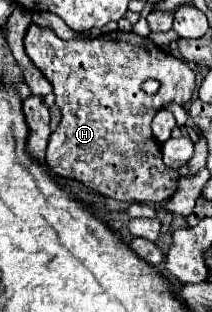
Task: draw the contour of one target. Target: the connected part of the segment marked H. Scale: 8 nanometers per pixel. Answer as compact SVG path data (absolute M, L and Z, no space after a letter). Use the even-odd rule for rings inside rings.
M30 26L24 38L26 54L34 60L36 68L48 78L54 86L56 106L62 110L62 120L56 132L50 134L50 144L46 150L46 164L48 168L62 176L82 182L86 188L104 194L108 198L124 200L124 202L144 202L144 204L160 204L168 200L176 188L180 174L176 170L164 168L160 146L152 136L150 122L154 114L168 104L176 102L184 106L194 92L194 72L184 60L174 58L170 52L158 48L156 58L156 44L150 38L142 38L134 32L120 32L114 30L102 34L94 40L60 40L52 30ZM148 78L158 78L160 90L154 96L142 92L142 82Z

